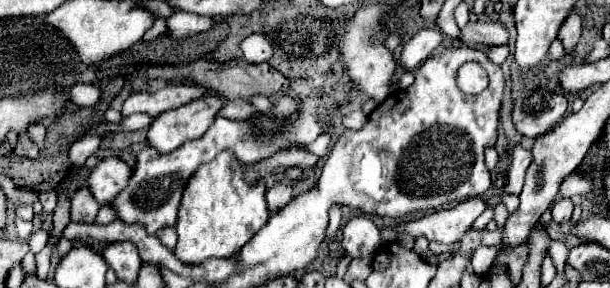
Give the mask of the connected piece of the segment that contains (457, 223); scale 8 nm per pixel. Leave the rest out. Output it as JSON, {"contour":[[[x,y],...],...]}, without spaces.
{"contour":[[[471,197],[471,199],[465,199],[451,209],[435,211],[431,215],[417,219],[417,221],[403,223],[399,229],[389,229],[389,227],[381,229],[383,243],[395,241],[397,235],[405,231],[413,237],[425,235],[429,241],[449,245],[449,243],[459,241],[483,211],[485,211],[485,201],[481,197]]]}

